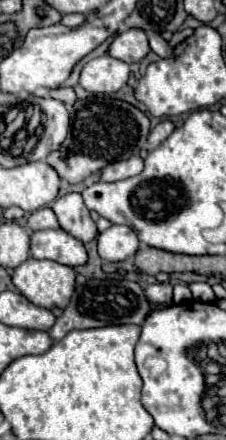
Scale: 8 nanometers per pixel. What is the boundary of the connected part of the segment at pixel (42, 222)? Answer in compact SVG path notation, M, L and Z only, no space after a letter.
M43 207L43 209L37 209L35 213L29 215L27 219L27 227L31 231L41 231L41 229L57 229L59 223L57 223L57 217L55 213L49 209L49 207Z

